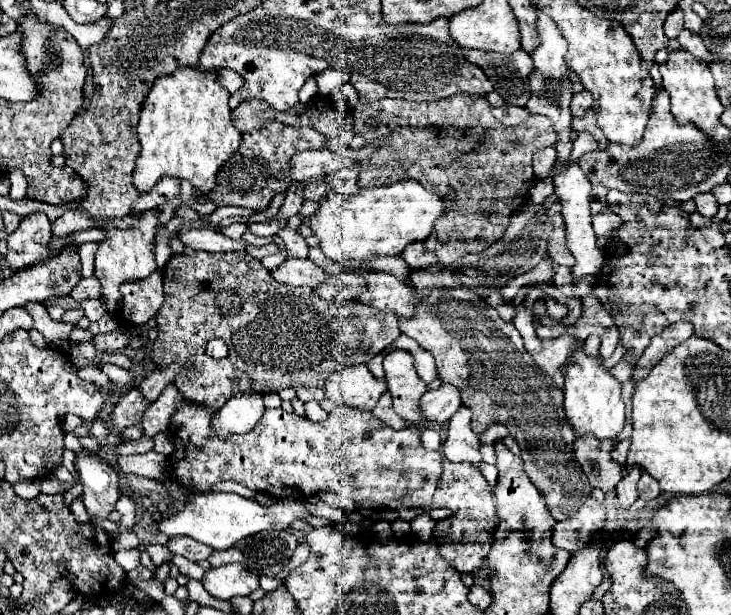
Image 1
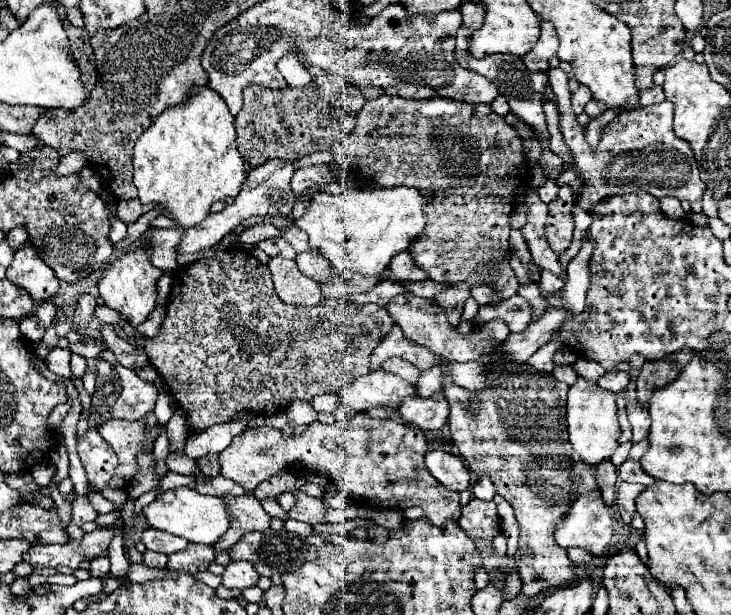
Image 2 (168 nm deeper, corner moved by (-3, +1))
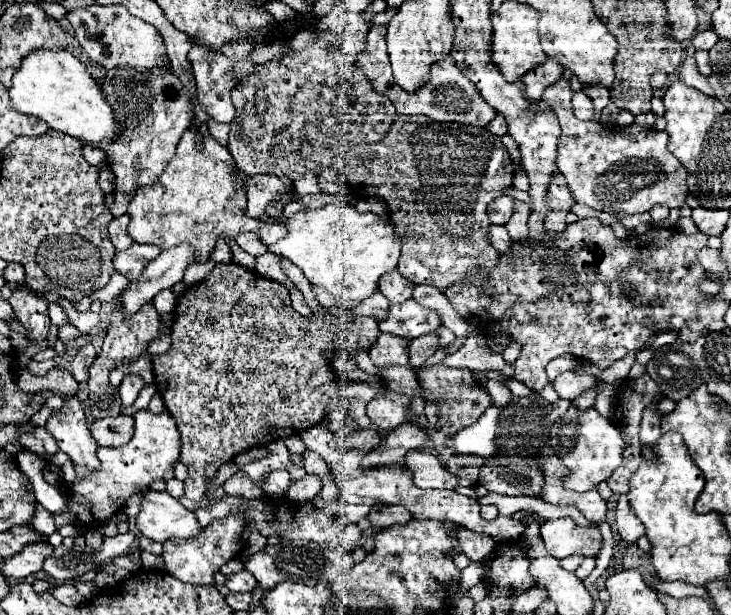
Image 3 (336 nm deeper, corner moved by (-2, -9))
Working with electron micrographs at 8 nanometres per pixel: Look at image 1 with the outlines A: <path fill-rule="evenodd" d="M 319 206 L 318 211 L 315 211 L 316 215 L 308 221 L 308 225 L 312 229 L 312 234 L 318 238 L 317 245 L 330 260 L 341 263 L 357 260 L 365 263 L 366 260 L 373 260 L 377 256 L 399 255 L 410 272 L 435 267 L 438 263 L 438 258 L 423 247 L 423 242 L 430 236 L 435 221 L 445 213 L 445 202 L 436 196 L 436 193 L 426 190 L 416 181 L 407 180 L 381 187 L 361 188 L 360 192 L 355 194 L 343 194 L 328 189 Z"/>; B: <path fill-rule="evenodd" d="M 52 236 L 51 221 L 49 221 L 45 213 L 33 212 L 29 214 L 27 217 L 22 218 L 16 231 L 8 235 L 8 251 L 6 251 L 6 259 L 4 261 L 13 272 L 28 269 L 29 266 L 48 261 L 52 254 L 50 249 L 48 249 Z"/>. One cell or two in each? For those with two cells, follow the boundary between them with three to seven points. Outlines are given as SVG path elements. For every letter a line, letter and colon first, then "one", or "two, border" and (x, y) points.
A: two, border (422, 242), (415, 240), (409, 243), (399, 254)
B: one

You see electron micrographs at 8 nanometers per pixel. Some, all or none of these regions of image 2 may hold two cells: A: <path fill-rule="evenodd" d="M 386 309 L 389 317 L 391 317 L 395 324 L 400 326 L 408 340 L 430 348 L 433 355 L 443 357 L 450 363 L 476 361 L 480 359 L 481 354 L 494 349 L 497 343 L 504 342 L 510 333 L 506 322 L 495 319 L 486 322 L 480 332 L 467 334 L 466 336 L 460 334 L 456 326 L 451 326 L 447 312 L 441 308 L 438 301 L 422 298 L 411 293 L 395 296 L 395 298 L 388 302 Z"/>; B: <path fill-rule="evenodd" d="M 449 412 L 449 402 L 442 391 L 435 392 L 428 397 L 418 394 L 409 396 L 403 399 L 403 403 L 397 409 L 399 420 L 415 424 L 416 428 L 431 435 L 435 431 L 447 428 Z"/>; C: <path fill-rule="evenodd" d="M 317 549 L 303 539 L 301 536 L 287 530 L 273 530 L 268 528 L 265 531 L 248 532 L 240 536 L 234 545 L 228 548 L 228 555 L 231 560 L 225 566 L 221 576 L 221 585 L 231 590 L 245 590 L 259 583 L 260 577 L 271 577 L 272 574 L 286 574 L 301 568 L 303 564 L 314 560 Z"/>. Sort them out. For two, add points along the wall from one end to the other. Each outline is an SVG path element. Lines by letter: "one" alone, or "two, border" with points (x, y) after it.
A: one
B: one
C: two, border (231, 561), (248, 561), (260, 576)

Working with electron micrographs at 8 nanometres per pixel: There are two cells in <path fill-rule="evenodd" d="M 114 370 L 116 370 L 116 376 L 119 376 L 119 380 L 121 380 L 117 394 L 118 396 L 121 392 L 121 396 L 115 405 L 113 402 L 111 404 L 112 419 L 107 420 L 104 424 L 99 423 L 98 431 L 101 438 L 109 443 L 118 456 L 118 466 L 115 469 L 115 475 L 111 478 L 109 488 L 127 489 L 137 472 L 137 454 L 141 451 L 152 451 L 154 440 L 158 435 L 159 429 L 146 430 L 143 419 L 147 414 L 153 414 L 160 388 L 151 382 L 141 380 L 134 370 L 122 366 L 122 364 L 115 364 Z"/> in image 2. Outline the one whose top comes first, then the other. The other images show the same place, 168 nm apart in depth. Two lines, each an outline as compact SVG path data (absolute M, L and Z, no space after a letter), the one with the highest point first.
M115 364L116 376L119 376L119 400L111 404L112 418L129 421L143 420L147 414L153 414L160 391L159 386L141 380L134 370Z
M112 418L104 424L99 423L98 431L118 456L118 466L109 488L127 489L137 472L137 454L152 451L159 429L146 430L143 420Z

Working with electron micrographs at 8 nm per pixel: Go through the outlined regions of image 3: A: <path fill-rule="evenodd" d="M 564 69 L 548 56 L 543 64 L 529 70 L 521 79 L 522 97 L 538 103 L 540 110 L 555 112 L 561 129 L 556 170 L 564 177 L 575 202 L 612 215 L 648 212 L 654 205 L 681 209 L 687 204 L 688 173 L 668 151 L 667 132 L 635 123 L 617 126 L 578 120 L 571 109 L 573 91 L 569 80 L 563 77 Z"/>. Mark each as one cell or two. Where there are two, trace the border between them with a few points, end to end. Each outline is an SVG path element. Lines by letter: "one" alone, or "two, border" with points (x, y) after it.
A: two, border (563, 77), (544, 92), (539, 104)

